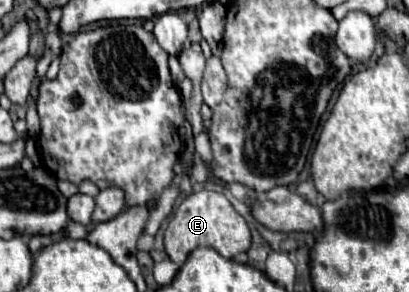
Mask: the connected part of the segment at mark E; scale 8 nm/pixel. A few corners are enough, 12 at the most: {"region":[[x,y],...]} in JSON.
{"region":[[223,193],[187,195],[163,239],[177,265],[195,247],[225,259],[251,231]]}

